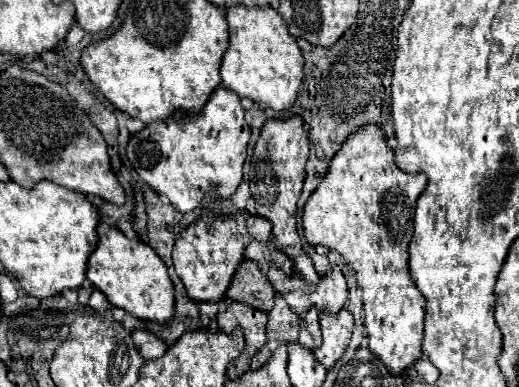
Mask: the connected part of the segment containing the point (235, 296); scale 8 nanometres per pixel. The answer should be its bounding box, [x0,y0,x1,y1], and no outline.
[227,258,275,312]

